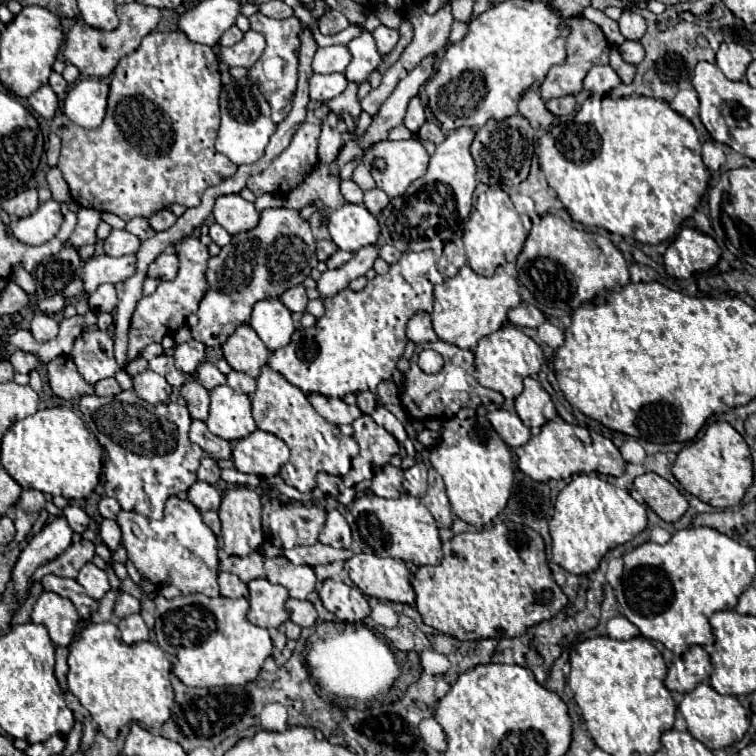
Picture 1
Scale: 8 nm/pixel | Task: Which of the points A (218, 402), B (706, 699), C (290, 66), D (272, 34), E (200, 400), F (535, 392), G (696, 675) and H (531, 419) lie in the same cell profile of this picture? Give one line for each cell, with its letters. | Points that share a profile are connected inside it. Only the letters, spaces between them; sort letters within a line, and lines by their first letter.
A
B
C D
E
F H
G

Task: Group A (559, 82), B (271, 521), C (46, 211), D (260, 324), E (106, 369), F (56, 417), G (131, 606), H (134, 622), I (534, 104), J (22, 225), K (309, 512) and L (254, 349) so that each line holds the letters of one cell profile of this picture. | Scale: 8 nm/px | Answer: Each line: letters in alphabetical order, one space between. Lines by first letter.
A
B K
C J
D
E
F
G
H
I
L

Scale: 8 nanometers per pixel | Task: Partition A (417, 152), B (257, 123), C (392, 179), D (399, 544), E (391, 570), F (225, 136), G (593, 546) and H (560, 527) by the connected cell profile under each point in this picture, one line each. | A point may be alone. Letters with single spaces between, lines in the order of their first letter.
A C
B F
D
E
G H

